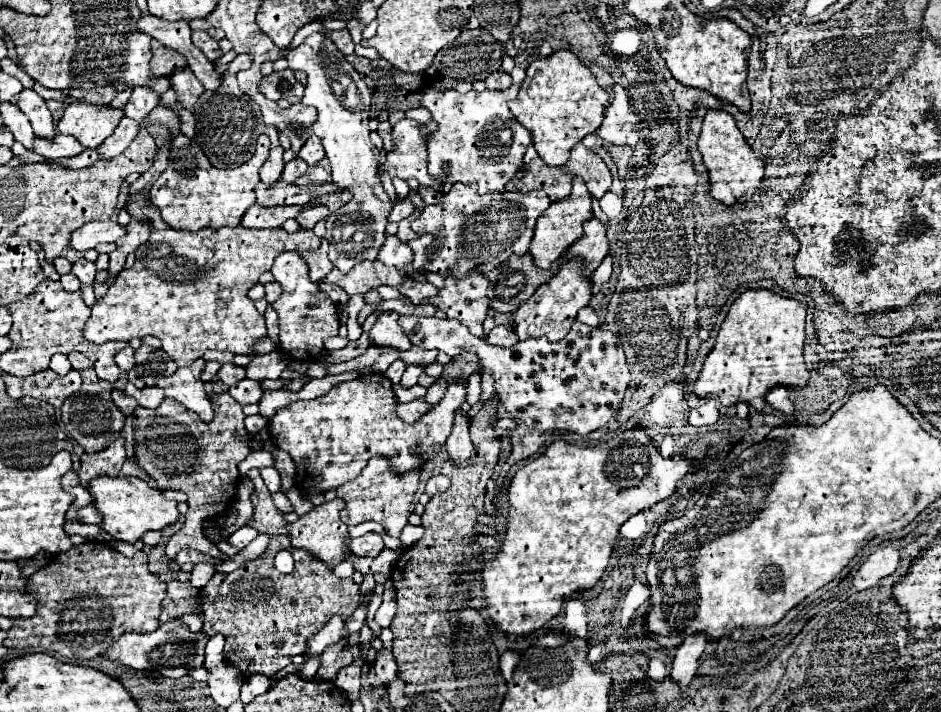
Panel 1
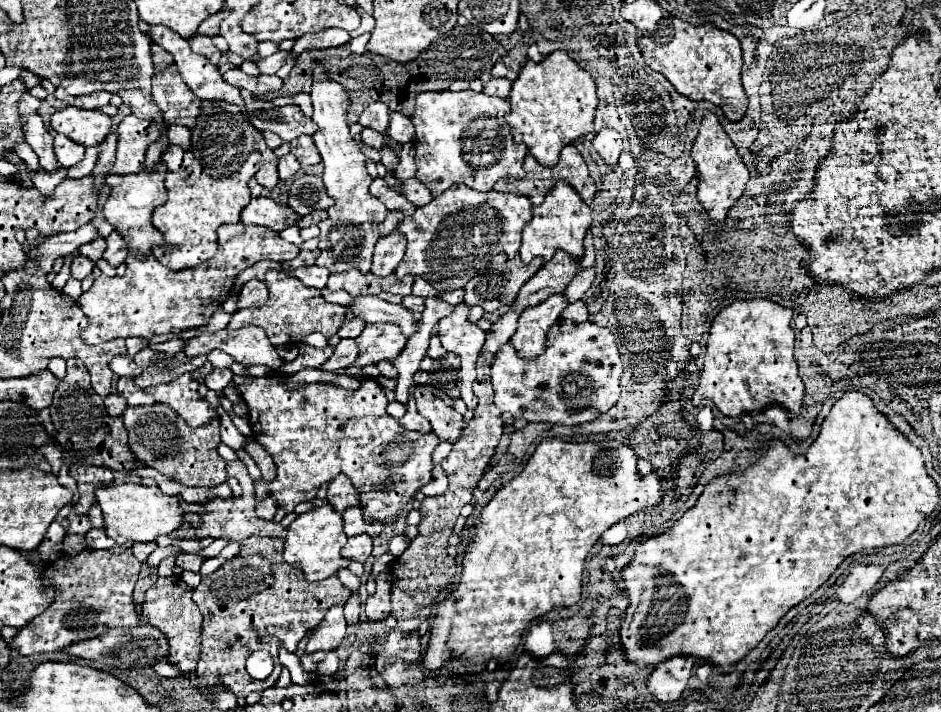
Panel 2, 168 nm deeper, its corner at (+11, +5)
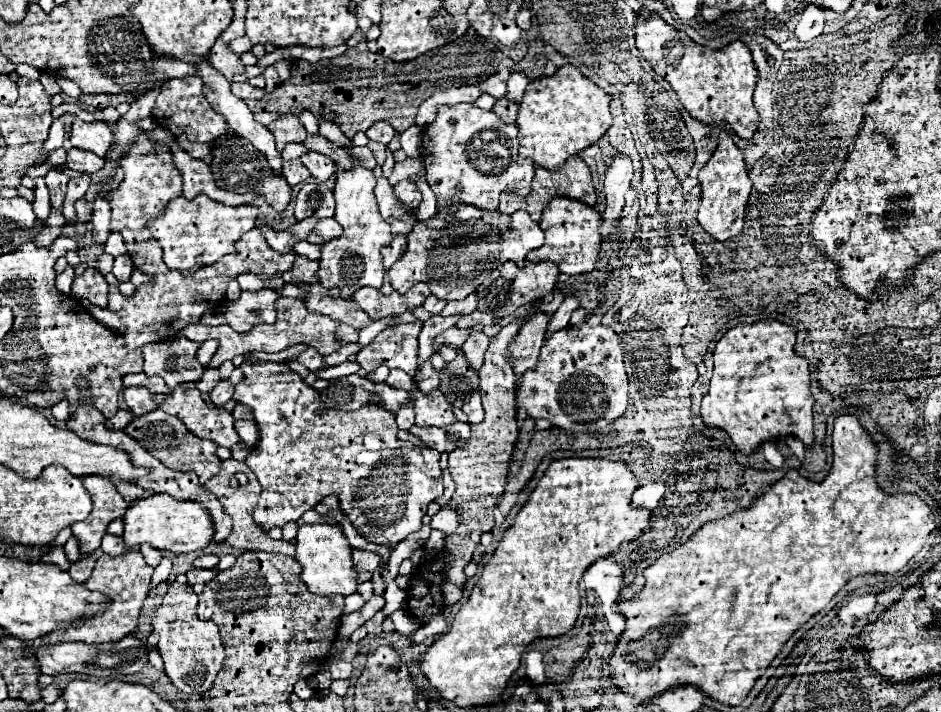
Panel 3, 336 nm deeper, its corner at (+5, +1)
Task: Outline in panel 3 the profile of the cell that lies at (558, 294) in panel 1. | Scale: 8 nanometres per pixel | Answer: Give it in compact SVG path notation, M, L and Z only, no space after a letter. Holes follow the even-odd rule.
M538 311L530 321L526 321L520 327L520 333L516 335L510 349L510 363L518 377L528 369L536 369L538 353L546 339L548 323L550 323L550 315Z

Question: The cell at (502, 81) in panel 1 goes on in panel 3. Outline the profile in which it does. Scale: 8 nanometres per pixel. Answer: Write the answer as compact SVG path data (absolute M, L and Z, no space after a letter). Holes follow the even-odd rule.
M508 97L496 99L492 111L504 121L504 123L516 123L516 113L518 113L518 103L510 101Z

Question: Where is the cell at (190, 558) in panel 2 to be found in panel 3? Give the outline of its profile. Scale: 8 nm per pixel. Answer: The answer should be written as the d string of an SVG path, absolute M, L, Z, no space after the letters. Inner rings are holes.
M190 569L186 573L190 585L194 585L194 583L208 583L210 579L214 579L214 575L216 575L216 569Z

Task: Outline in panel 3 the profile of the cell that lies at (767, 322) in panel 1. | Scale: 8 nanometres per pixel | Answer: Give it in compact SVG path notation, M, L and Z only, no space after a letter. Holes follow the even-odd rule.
M760 319L750 325L736 325L724 333L724 337L714 347L714 373L710 379L710 389L702 397L700 417L708 427L720 427L728 431L734 445L742 453L752 453L762 441L772 437L796 435L804 445L814 441L812 433L812 405L814 397L810 393L810 371L808 359L794 353L796 329L792 325L780 323L776 319Z

